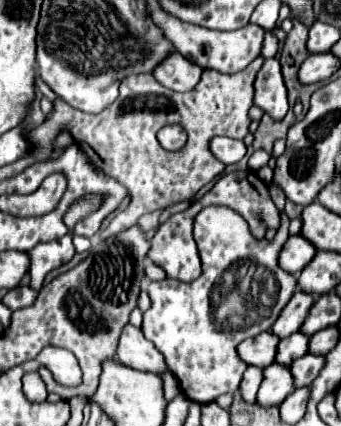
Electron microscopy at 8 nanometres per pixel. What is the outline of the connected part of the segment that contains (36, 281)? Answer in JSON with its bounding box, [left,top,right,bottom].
[28,234,74,290]

